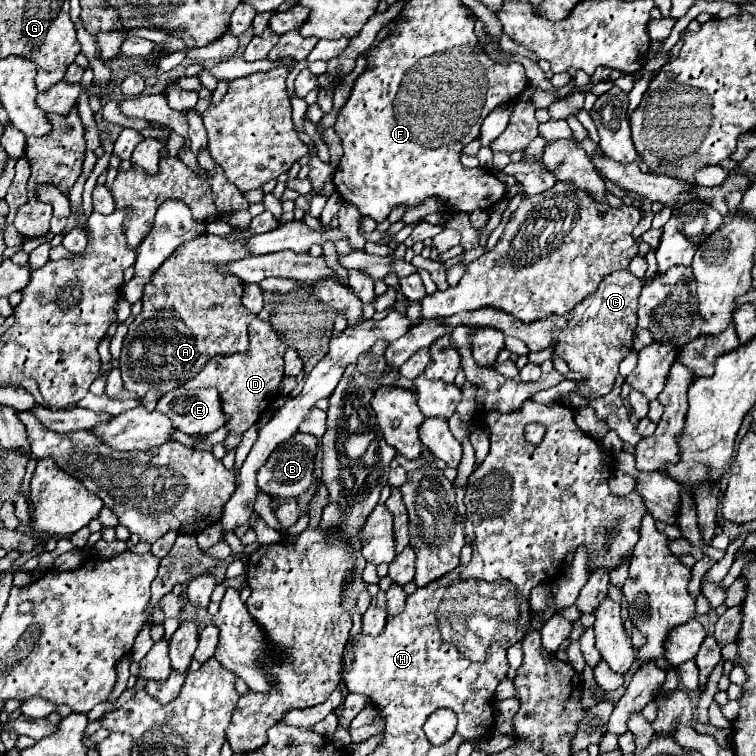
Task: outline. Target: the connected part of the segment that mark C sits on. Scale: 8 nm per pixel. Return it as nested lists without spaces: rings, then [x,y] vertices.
[[[620,270],[608,274],[598,290],[592,296],[586,296],[568,316],[548,316],[548,320],[536,320],[536,324],[520,324],[516,318],[508,316],[508,312],[500,312],[496,308],[480,308],[476,312],[460,312],[456,316],[448,316],[442,320],[432,322],[420,322],[412,326],[400,340],[390,342],[392,360],[388,360],[390,366],[398,368],[408,358],[412,358],[418,350],[428,348],[438,338],[452,332],[452,328],[464,324],[464,326],[492,326],[502,330],[506,336],[516,336],[530,350],[544,350],[548,346],[554,346],[554,354],[558,354],[570,370],[574,370],[578,376],[582,376],[582,396],[592,392],[592,398],[604,396],[614,388],[614,380],[618,376],[618,364],[632,352],[632,334],[636,330],[636,308],[638,308],[638,294],[640,294],[642,282],[630,274],[630,270]]]

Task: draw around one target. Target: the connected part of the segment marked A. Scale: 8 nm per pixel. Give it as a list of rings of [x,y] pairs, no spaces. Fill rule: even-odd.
[[[204,234],[190,242],[184,242],[154,274],[152,282],[146,284],[142,296],[142,312],[128,326],[128,334],[124,338],[124,346],[120,352],[120,370],[124,388],[134,392],[136,396],[144,396],[146,392],[170,392],[174,388],[184,386],[192,380],[214,356],[232,356],[236,352],[248,350],[248,326],[256,318],[256,314],[248,312],[242,306],[244,284],[236,280],[232,274],[220,274],[218,264],[232,264],[234,260],[250,256],[244,240],[228,240],[216,234]]]

